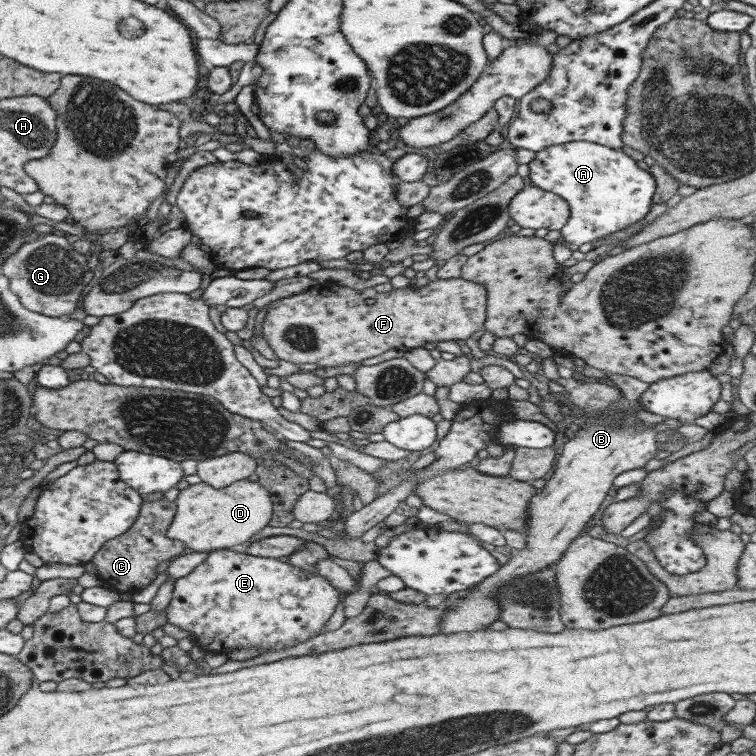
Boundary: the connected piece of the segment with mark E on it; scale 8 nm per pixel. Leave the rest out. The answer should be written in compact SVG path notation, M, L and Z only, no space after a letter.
M228 549L216 550L216 551L211 551L209 553L208 558L206 558L206 560L202 562L202 564L199 564L197 568L191 574L184 576L184 578L176 579L176 583L174 584L174 594L172 596L172 599L169 605L166 608L166 616L167 616L168 623L175 624L176 626L179 626L180 628L184 630L190 631L190 637L192 641L194 642L194 644L201 645L205 649L206 653L208 651L211 651L214 653L224 653L227 655L230 651L236 651L236 649L245 649L245 648L250 648L250 647L264 647L266 649L268 648L269 650L265 651L265 652L268 652L271 650L274 651L274 650L283 650L284 648L291 648L292 646L295 646L296 644L301 644L302 642L309 640L309 638L316 637L316 635L324 632L326 621L330 618L330 616L332 616L332 614L334 614L334 612L336 612L336 606L338 606L338 603L341 601L342 596L343 596L342 593L338 591L336 587L334 587L333 585L330 585L329 581L326 581L324 578L322 578L322 576L310 575L309 573L304 573L303 571L296 569L295 566L292 566L292 564L290 563L280 562L280 560L278 559L264 558L264 557L259 557L256 555L250 555L247 553L240 554L240 552L232 552L232 550L228 550Z

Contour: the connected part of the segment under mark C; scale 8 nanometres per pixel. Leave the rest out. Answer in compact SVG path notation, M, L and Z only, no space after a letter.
M159 500L144 501L135 524L120 537L106 542L93 557L101 581L112 592L138 592L152 584L157 578L156 570L161 562L172 561L177 557L191 553L184 542L168 538L167 530L176 515L176 501Z

